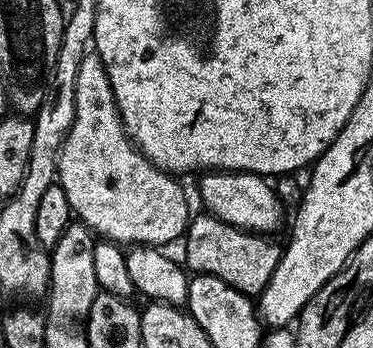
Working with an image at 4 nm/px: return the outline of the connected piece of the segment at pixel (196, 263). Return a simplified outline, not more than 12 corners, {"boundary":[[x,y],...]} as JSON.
{"boundary":[[208,212],[183,235],[193,274],[260,296],[281,259],[272,237]]}

